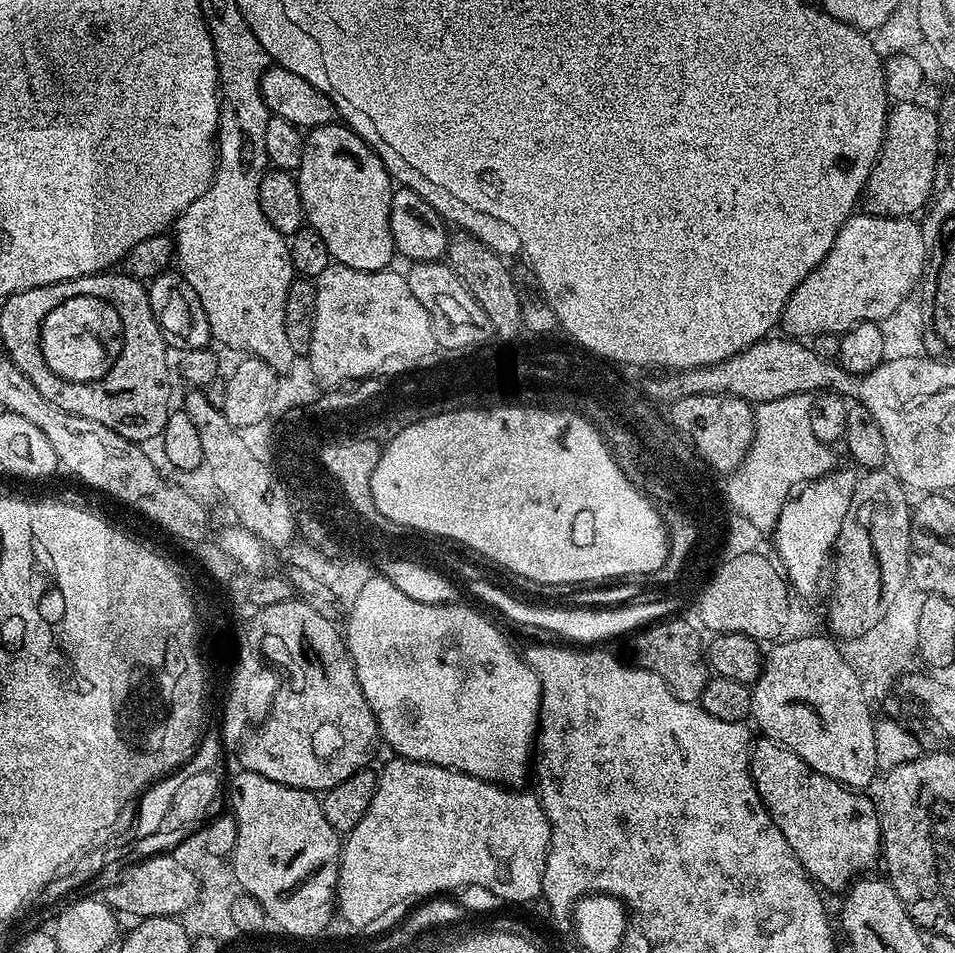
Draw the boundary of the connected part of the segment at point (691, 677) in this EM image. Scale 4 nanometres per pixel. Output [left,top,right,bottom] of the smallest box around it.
[631,622,710,704]

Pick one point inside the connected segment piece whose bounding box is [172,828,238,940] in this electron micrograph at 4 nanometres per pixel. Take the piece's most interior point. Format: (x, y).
(210, 915)

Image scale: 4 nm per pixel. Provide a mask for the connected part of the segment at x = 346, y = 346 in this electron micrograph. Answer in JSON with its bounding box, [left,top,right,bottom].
[306,262,433,381]

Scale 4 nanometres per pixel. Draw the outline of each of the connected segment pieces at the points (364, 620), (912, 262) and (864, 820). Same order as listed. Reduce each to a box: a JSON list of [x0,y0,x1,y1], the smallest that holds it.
[[346,578,540,786],[780,214,928,338],[748,738,882,893]]

